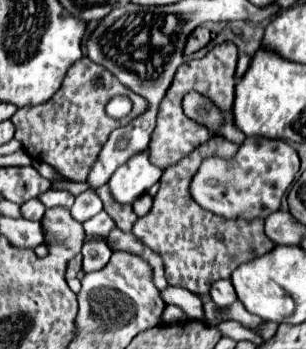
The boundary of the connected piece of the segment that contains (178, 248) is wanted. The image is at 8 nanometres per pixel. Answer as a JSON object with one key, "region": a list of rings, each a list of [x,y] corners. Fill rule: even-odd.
{"region":[[[214,139],[198,147],[196,153],[184,157],[178,165],[166,169],[150,213],[136,221],[132,233],[162,257],[168,285],[178,285],[196,295],[206,295],[214,281],[230,279],[234,267],[248,263],[250,259],[260,257],[276,247],[276,243],[264,233],[264,219],[224,219],[192,201],[190,181],[200,169],[200,163],[208,157],[230,160],[237,151],[238,146],[234,143],[226,139]]]}

